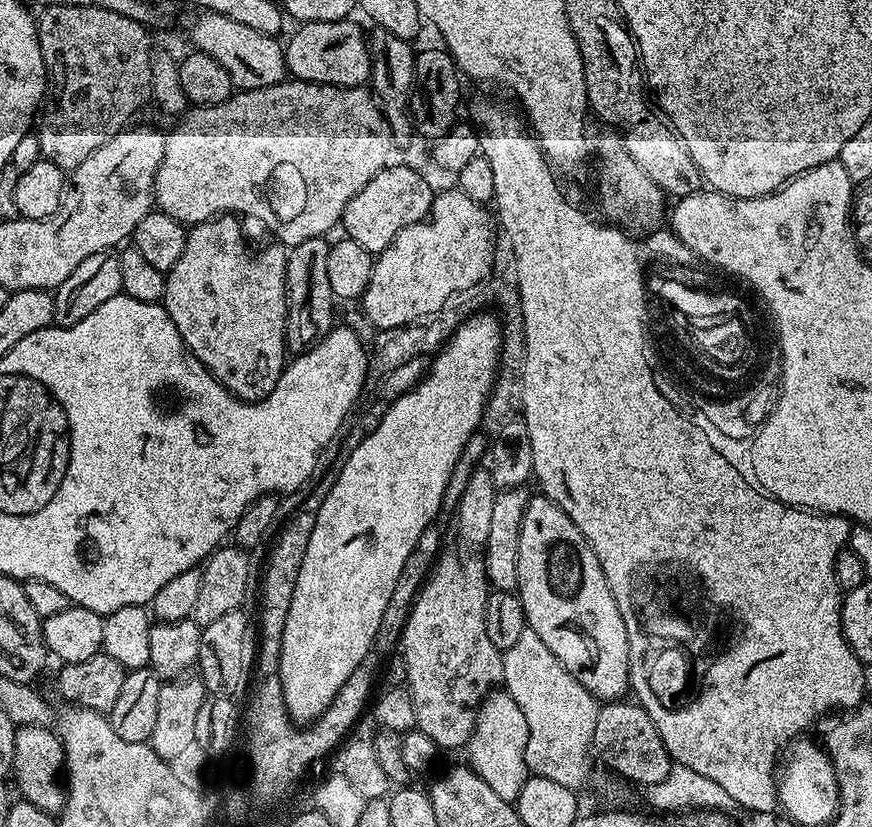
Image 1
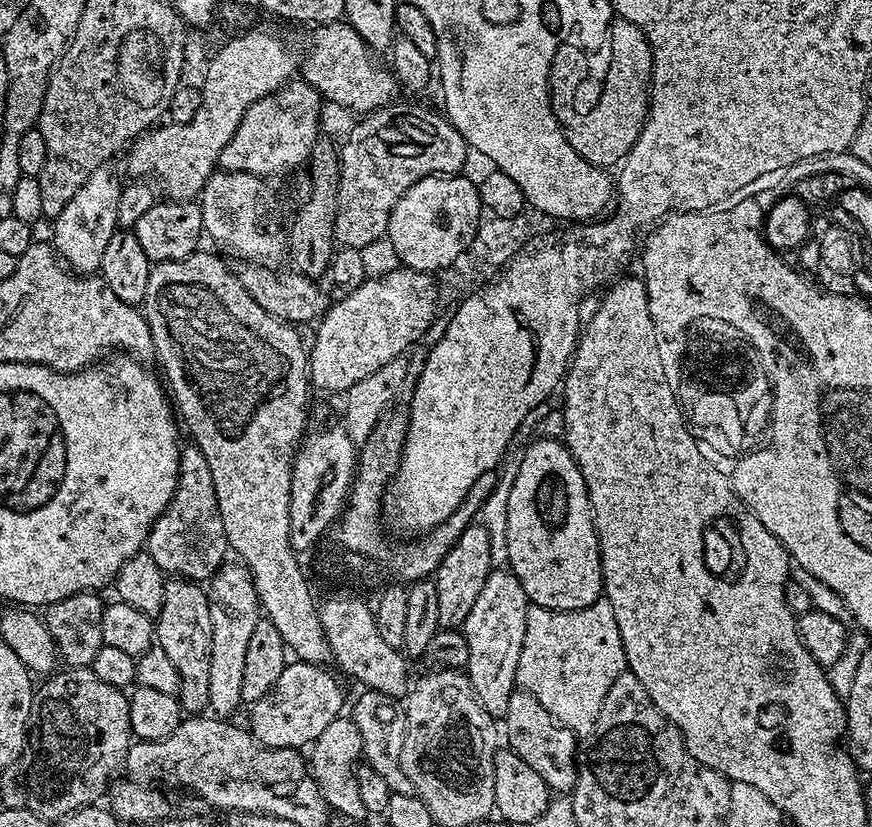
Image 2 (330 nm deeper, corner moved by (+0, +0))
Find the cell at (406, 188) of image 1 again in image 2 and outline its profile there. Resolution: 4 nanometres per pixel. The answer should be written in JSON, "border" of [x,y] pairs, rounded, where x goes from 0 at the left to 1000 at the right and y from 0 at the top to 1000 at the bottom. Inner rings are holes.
{"border":[[[532,210],[517,213],[494,213],[475,220],[461,239],[450,250],[444,294],[450,294],[460,320],[481,329],[501,331],[510,324],[517,325],[521,312],[539,297],[553,265],[550,229]]]}

